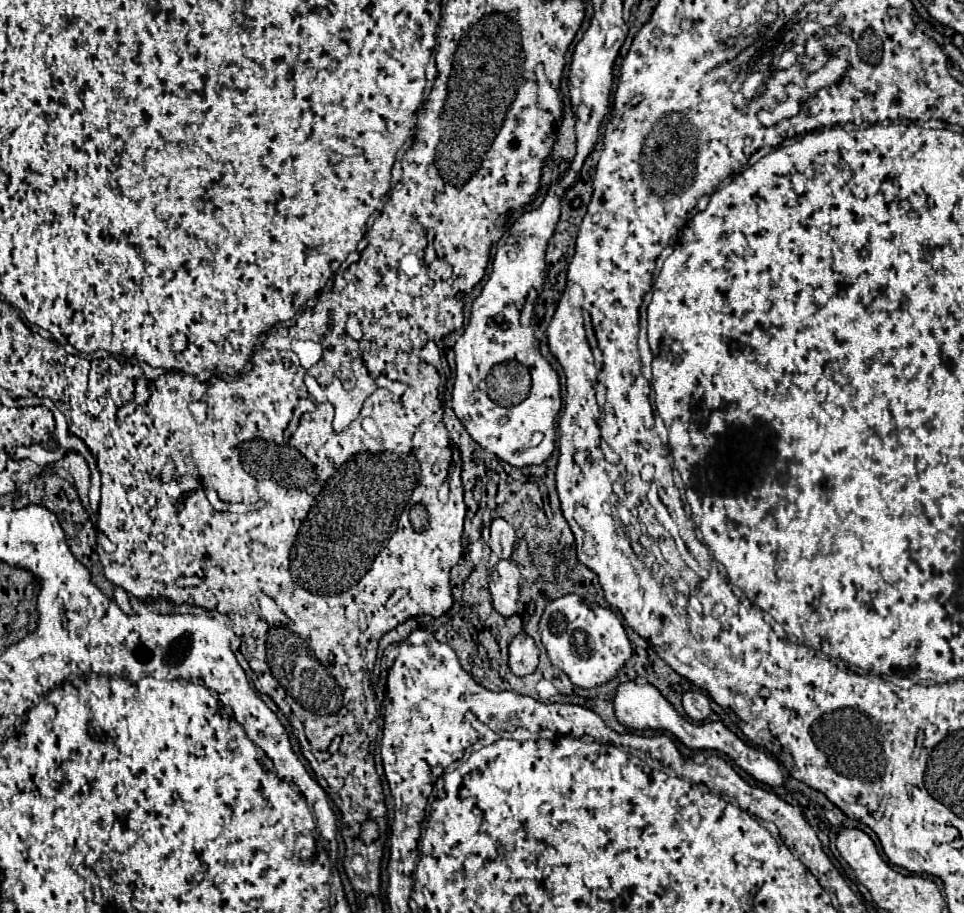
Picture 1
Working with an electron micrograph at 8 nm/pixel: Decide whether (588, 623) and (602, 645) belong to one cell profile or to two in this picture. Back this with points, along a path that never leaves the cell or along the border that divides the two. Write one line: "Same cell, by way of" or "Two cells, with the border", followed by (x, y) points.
Same cell, by way of (595, 635)

